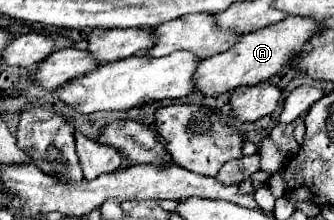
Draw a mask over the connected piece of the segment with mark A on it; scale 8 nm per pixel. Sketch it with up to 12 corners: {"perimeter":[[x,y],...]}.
{"perimeter":[[308,17],[240,35],[200,61],[196,91],[268,81],[316,33]]}

